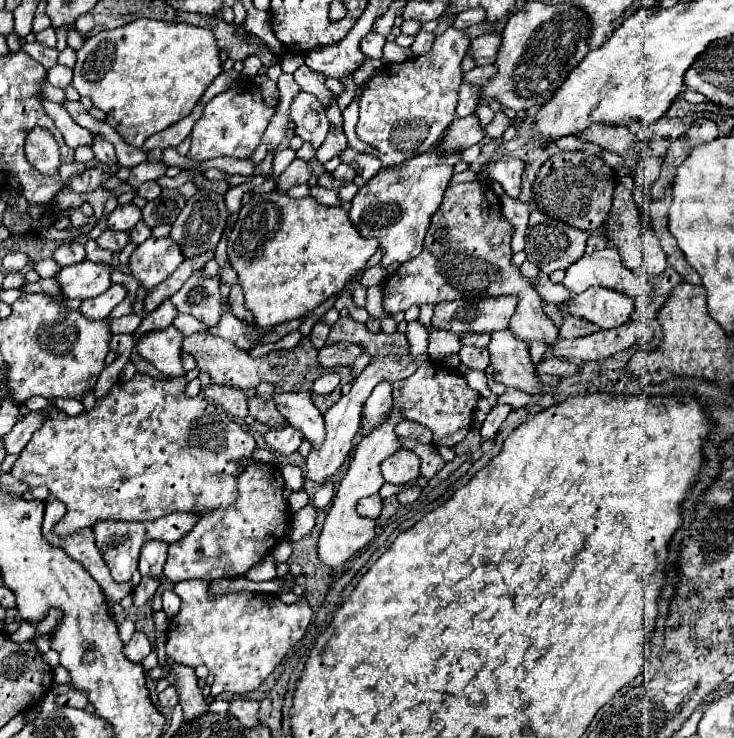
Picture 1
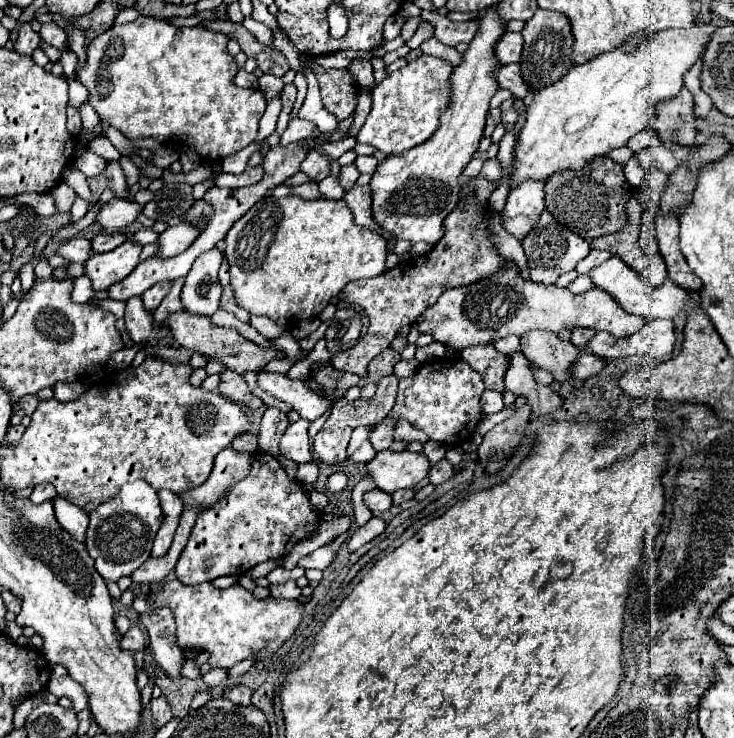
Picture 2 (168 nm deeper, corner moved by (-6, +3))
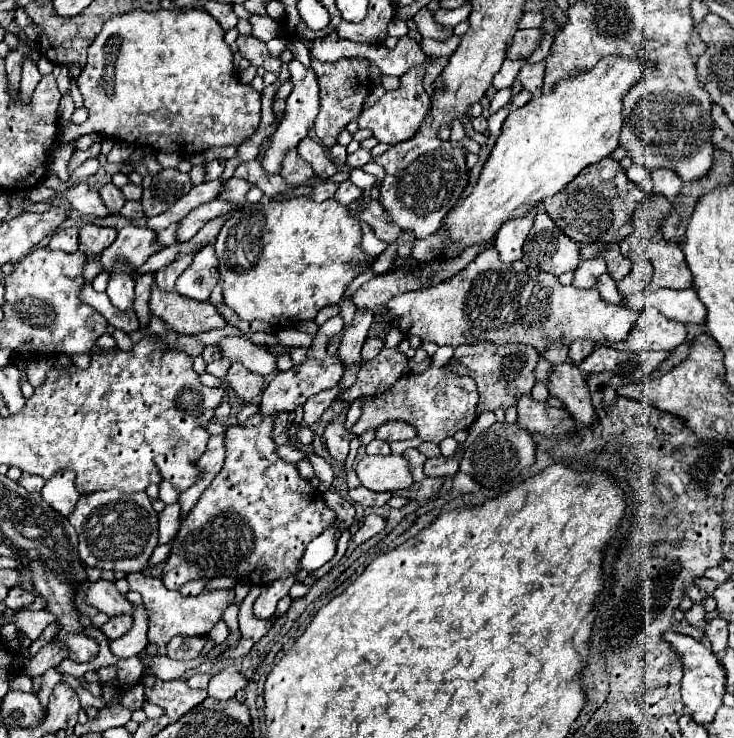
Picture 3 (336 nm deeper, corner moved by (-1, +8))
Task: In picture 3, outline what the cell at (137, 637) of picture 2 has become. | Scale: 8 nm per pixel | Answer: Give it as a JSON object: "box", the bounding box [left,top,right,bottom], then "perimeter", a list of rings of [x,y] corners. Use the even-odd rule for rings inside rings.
{"box":[101,615,133,639],"perimeter":[[[115,615],[101,627],[101,631],[105,633],[107,639],[119,639],[121,635],[125,635],[129,631],[131,623],[133,623],[131,615]]]}

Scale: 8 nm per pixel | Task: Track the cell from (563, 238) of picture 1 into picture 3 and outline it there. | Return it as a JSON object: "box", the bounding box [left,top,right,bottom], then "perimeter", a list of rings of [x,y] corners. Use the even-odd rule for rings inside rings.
{"box":[523,211,579,275],"perimeter":[[[539,211],[523,245],[523,263],[553,275],[563,275],[575,271],[579,261],[579,245],[565,237],[545,211]]]}

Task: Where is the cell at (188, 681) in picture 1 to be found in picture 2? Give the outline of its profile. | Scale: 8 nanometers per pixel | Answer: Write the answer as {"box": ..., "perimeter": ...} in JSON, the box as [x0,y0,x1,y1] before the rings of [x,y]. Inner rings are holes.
{"box":[142,608,186,678],"perimeter":[[[156,608],[154,612],[146,612],[142,614],[142,626],[146,628],[148,632],[148,638],[150,638],[150,650],[154,654],[154,660],[158,662],[158,666],[162,666],[166,670],[166,674],[170,678],[182,678],[180,670],[182,670],[182,664],[186,660],[184,656],[184,650],[178,646],[176,642],[176,622],[174,622],[174,614],[170,608]]]}

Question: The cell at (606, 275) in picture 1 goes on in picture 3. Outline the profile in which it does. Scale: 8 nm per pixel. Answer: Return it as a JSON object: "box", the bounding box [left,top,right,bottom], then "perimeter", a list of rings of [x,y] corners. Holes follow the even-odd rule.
{"box":[624,289,707,325],"perimeter":[[[655,289],[655,291],[641,291],[624,298],[624,306],[635,311],[642,311],[645,307],[657,307],[665,317],[681,323],[691,325],[705,325],[707,309],[701,303],[695,289]]]}

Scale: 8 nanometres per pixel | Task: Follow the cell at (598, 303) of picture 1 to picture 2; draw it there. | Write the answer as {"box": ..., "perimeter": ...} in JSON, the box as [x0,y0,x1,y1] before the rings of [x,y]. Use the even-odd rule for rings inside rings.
{"box":[418,264,644,350],"perimeter":[[[510,264],[506,266],[506,270],[500,270],[494,278],[484,278],[482,282],[474,282],[470,286],[464,288],[452,288],[446,290],[438,302],[434,306],[430,306],[420,318],[418,318],[418,328],[420,332],[432,334],[436,342],[442,342],[454,350],[464,350],[466,346],[474,346],[474,344],[490,344],[498,338],[516,334],[522,336],[526,330],[550,330],[550,332],[560,332],[562,328],[574,328],[574,326],[584,326],[584,328],[594,328],[594,330],[606,330],[610,334],[614,334],[616,338],[622,336],[630,336],[634,332],[638,332],[638,328],[644,326],[644,318],[636,316],[636,314],[628,314],[622,310],[622,306],[606,292],[606,290],[588,290],[582,294],[572,294],[566,288],[558,288],[554,284],[546,286],[546,284],[536,284],[532,280],[524,280],[518,272],[516,266]]]}

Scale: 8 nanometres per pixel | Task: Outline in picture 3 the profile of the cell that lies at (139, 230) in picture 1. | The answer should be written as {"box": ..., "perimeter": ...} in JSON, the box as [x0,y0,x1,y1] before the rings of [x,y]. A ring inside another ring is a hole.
{"box":[121,201,145,221],"perimeter":[[[127,201],[125,207],[121,209],[121,215],[127,217],[127,219],[131,219],[131,221],[143,219],[145,213],[143,213],[143,207],[141,207],[141,201]]]}

